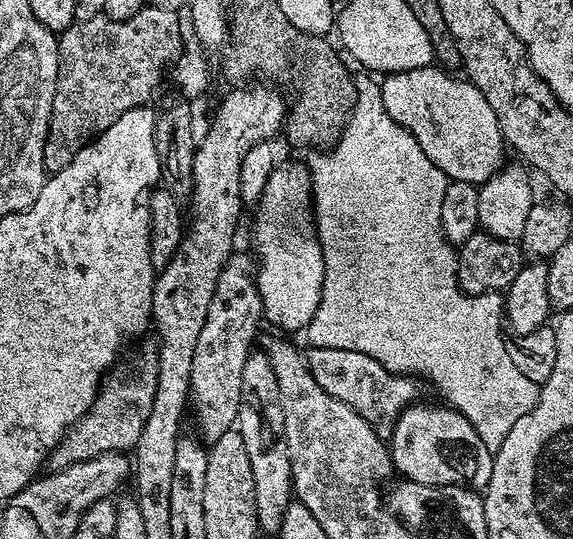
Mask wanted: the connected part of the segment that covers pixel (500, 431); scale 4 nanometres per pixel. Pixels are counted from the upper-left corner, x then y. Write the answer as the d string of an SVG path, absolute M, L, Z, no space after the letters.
M360 77L356 79L355 83L357 102L353 105L349 120L341 130L340 138L333 143L331 149L322 153L325 154L322 158L314 160L313 174L311 173L311 198L315 203L315 229L317 238L321 241L325 275L323 276L323 292L319 300L319 308L307 327L310 343L323 348L363 352L367 356L379 360L379 364L383 364L395 374L406 376L422 374L423 377L430 378L439 389L449 393L450 400L454 402L450 403L455 407L457 413L462 414L475 428L475 432L483 440L485 447L491 452L496 452L503 444L507 432L511 432L515 420L527 416L527 412L531 412L537 407L538 383L527 380L527 376L523 376L523 372L519 372L519 368L515 368L515 364L511 364L506 339L504 337L501 339L501 326L503 330L502 295L470 296L462 292L461 286L457 282L457 250L441 231L443 196L447 192L451 179L425 155L423 148L419 148L411 131L400 126L395 120L391 120L391 116L383 108L380 85L376 81L373 83L369 78Z

